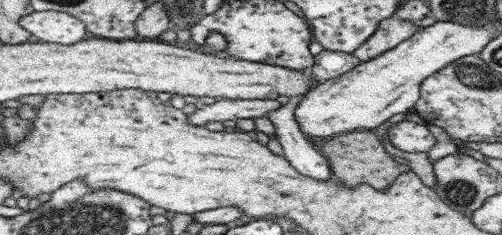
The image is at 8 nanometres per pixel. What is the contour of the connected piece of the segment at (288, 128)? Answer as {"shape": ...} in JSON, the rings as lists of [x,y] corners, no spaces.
{"shape":[[[303,94],[267,112],[266,117],[273,125],[274,136],[282,148],[282,155],[296,171],[314,180],[329,180],[333,175],[327,167],[326,158],[311,147],[310,139],[298,129],[294,119],[294,106]]]}

